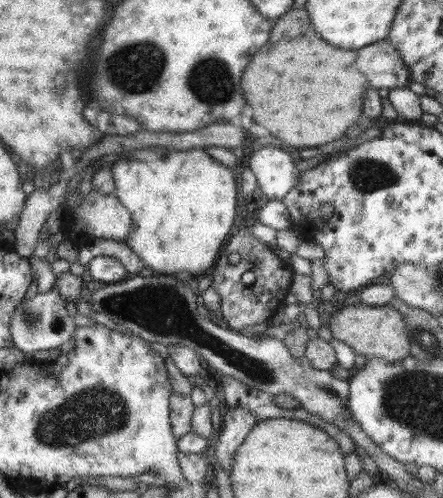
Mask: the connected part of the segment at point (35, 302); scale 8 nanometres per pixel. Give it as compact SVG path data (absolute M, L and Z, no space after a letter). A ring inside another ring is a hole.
M55 286L49 289L49 294L21 299L10 314L9 334L13 347L21 353L30 354L38 350L57 349L72 338L73 331L77 328L73 321L72 317L67 315L64 299L57 294Z

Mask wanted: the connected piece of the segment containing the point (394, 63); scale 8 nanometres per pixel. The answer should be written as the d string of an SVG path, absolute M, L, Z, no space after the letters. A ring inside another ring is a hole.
M386 39L357 49L355 64L374 89L405 87L411 81L407 67Z

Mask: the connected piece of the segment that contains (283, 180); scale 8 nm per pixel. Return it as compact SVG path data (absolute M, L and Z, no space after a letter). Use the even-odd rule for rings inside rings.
M264 146L252 152L247 166L256 178L256 185L268 200L283 200L286 192L298 183L299 171L287 152Z

